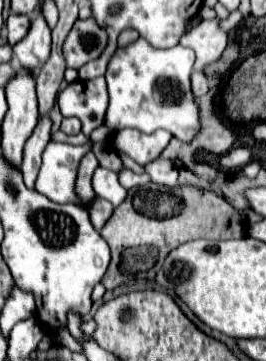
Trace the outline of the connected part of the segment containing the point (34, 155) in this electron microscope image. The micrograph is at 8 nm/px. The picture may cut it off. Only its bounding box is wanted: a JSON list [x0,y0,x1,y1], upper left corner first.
[21,116,51,188]

